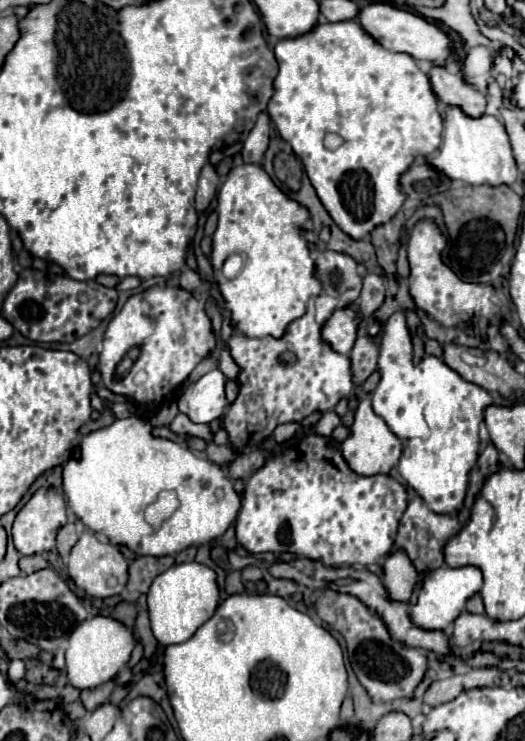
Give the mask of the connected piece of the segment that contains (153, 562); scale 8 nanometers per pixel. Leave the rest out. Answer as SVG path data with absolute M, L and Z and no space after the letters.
M136 557L128 567L128 591L148 593L154 577L164 573L174 563L174 557Z

